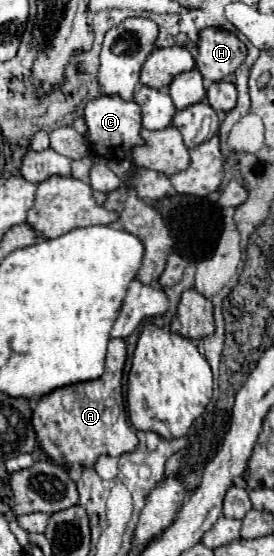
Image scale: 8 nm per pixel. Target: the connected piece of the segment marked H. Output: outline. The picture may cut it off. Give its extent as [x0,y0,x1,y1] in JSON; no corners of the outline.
[196,29,246,81]

